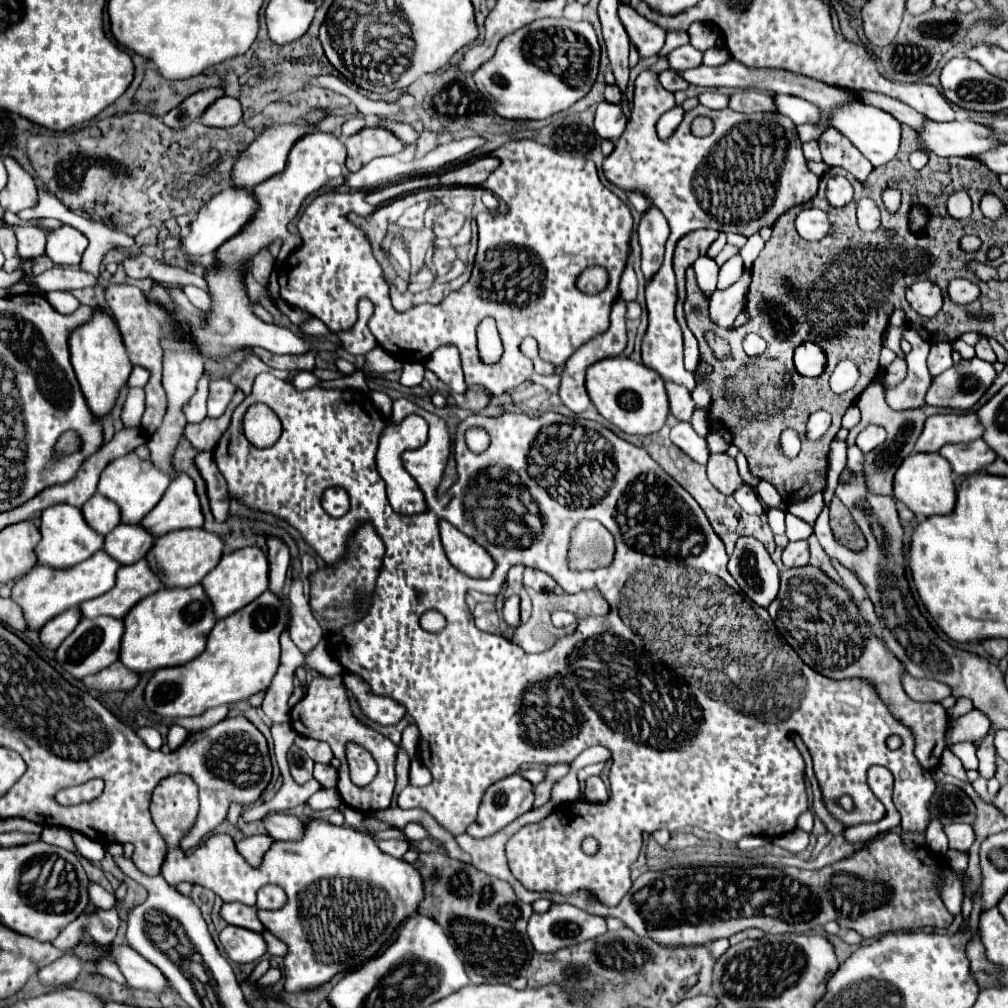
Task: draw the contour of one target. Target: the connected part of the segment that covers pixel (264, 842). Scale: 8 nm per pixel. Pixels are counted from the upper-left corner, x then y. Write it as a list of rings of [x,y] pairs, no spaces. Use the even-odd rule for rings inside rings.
[[[261,834],[261,836],[249,836],[241,842],[237,842],[237,852],[245,858],[245,862],[253,864],[253,866],[259,866],[263,862],[263,854],[265,850],[271,846],[271,838],[267,834]]]

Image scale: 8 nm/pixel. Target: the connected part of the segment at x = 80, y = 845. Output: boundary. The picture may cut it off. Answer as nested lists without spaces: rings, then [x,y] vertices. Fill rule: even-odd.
[[[71,832],[71,838],[73,838],[73,844],[77,848],[77,852],[91,860],[91,862],[99,862],[103,860],[103,846],[91,838],[87,838],[85,834],[79,834],[79,832]]]

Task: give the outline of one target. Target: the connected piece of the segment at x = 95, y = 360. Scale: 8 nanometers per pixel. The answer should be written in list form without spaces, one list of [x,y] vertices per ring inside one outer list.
[[[95,310],[91,322],[87,322],[71,332],[69,350],[71,350],[71,364],[77,374],[79,386],[83,390],[85,402],[87,402],[89,410],[95,410],[97,418],[103,420],[113,410],[113,406],[119,398],[119,392],[127,384],[127,378],[133,368],[129,362],[125,344],[121,342],[115,320],[109,314]]]

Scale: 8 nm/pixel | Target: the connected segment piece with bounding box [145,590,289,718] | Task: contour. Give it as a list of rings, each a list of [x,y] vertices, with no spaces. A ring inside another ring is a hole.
[[[271,590],[263,592],[245,608],[217,620],[209,634],[207,648],[195,660],[183,666],[157,670],[145,688],[147,706],[165,718],[187,718],[201,716],[205,710],[221,704],[247,700],[267,690],[279,666],[279,636],[287,628],[289,602]]]

